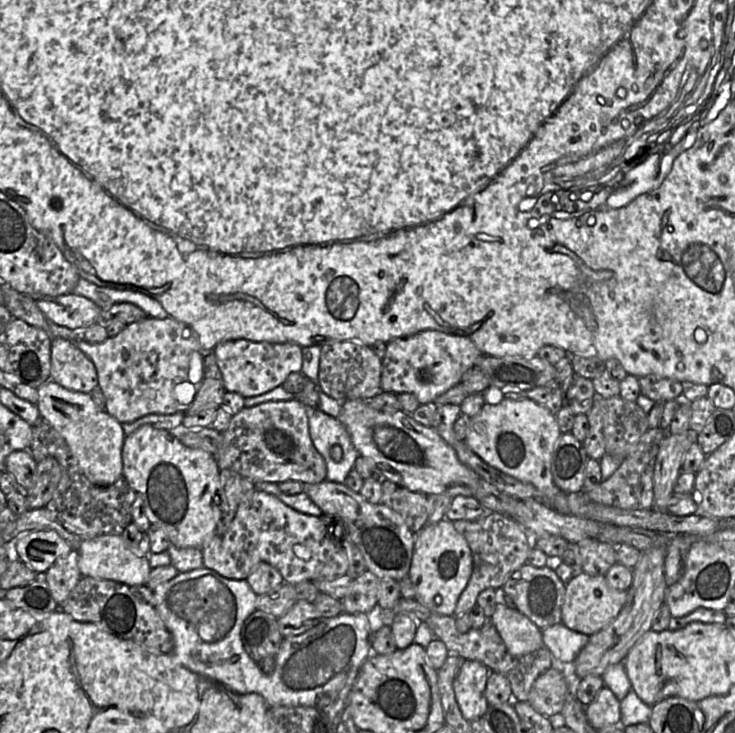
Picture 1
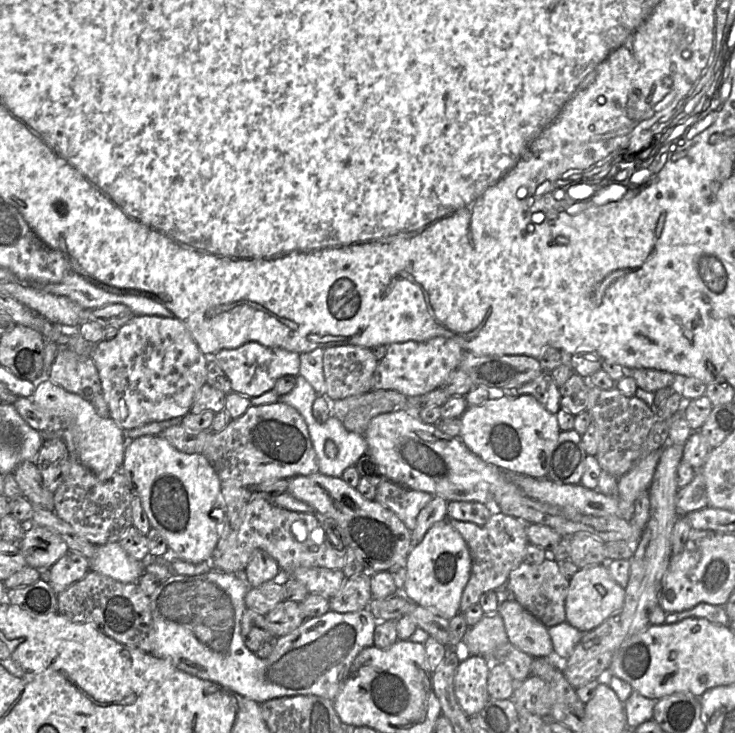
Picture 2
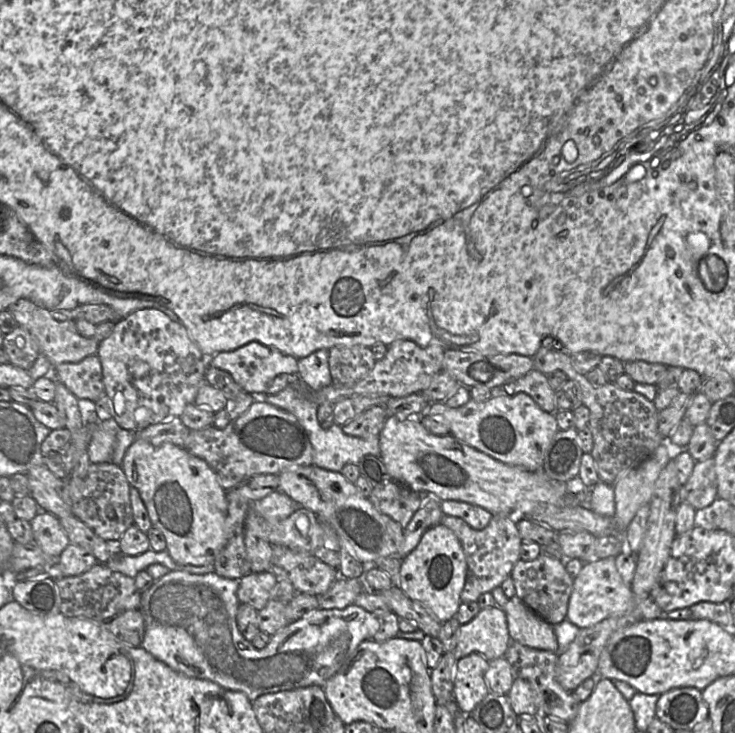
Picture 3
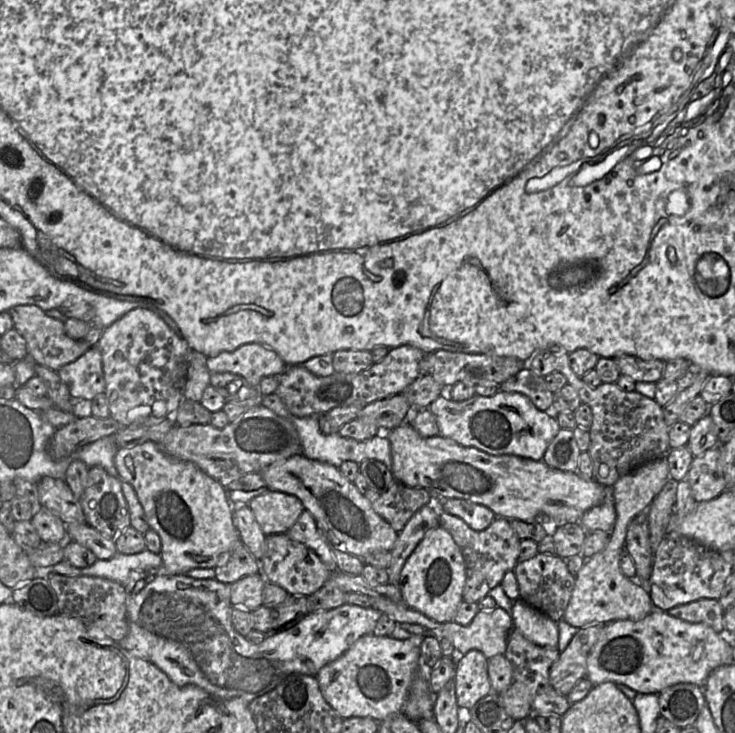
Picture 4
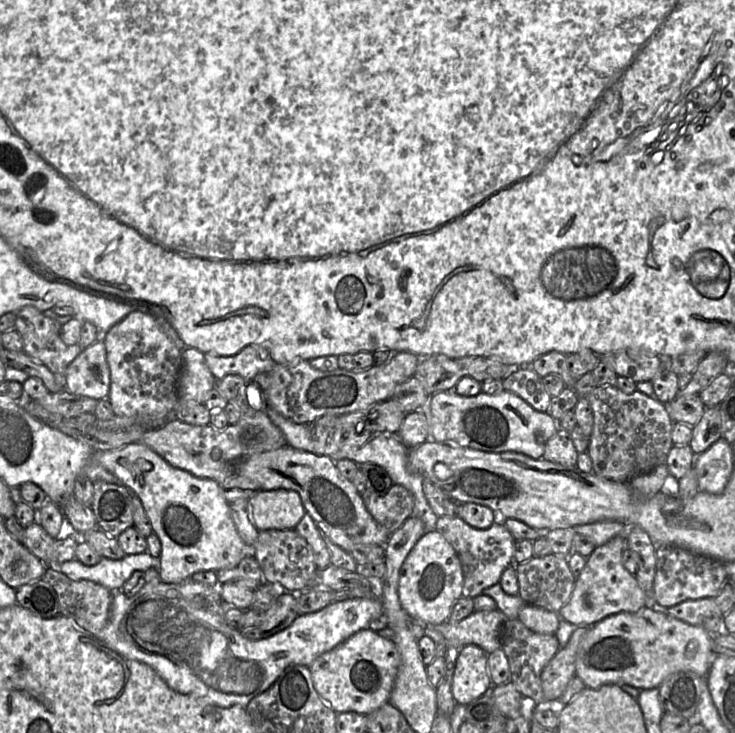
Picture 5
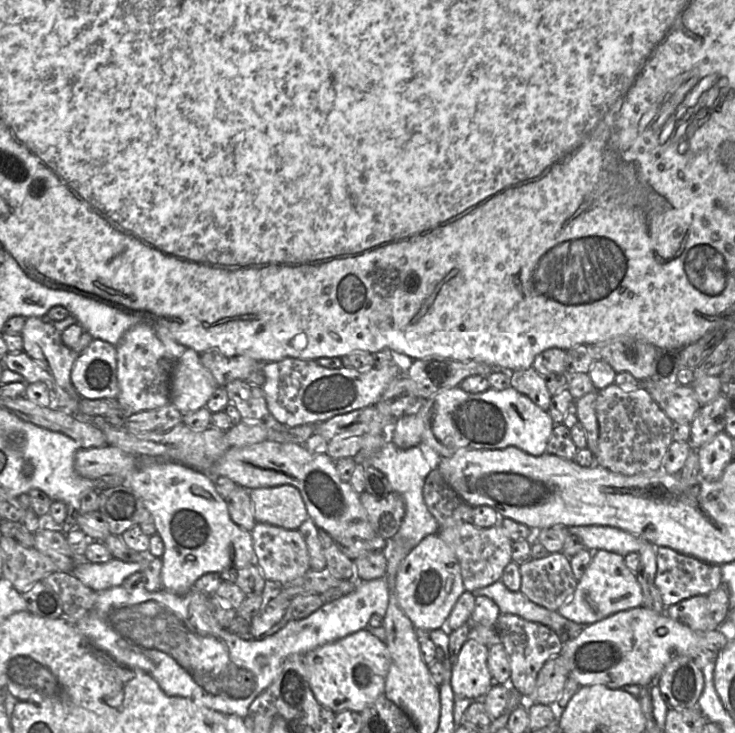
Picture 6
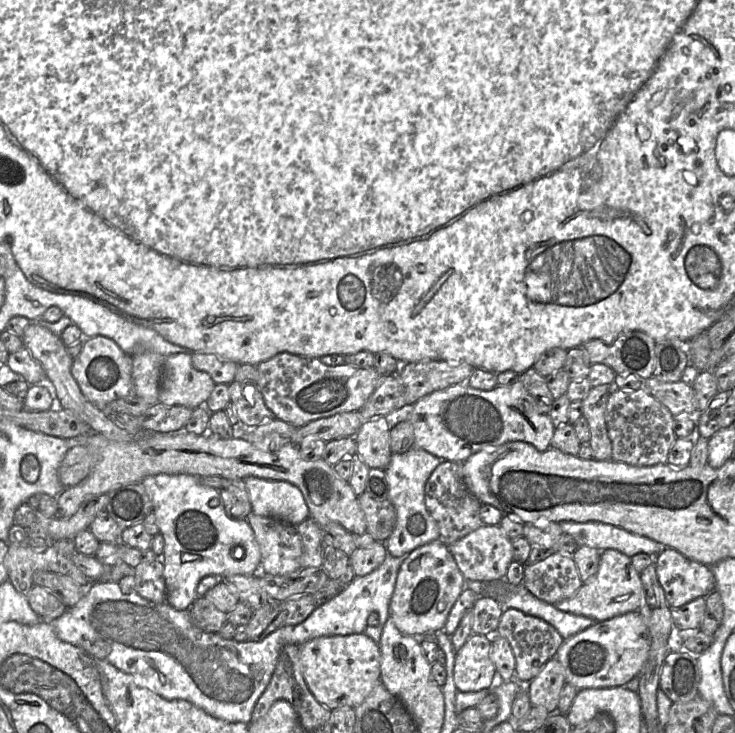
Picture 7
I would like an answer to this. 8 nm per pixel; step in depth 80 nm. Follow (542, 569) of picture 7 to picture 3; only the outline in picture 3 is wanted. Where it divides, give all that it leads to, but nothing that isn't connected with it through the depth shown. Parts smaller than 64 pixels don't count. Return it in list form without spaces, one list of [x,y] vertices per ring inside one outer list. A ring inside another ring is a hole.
[[[542,553],[533,561],[518,560],[510,574],[516,596],[552,626],[566,619],[568,602],[572,592],[573,579],[565,570],[564,563],[566,560],[559,560]]]

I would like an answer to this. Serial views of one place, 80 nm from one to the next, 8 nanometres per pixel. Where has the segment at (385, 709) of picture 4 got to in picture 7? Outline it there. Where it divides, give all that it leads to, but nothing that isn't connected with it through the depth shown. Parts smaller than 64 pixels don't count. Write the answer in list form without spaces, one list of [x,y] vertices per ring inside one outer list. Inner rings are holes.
[[[364,633],[321,636],[299,646],[303,678],[315,699],[329,710],[360,705],[380,682],[380,649]]]

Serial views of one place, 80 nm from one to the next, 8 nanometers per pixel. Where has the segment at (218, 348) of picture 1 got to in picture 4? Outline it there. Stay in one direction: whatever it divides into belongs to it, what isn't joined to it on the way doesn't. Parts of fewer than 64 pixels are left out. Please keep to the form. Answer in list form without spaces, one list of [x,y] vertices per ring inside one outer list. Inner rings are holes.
[[[259,343],[241,345],[233,351],[209,356],[206,361],[211,373],[237,374],[252,386],[259,386],[264,377],[280,376],[287,369],[287,364],[275,351]]]

